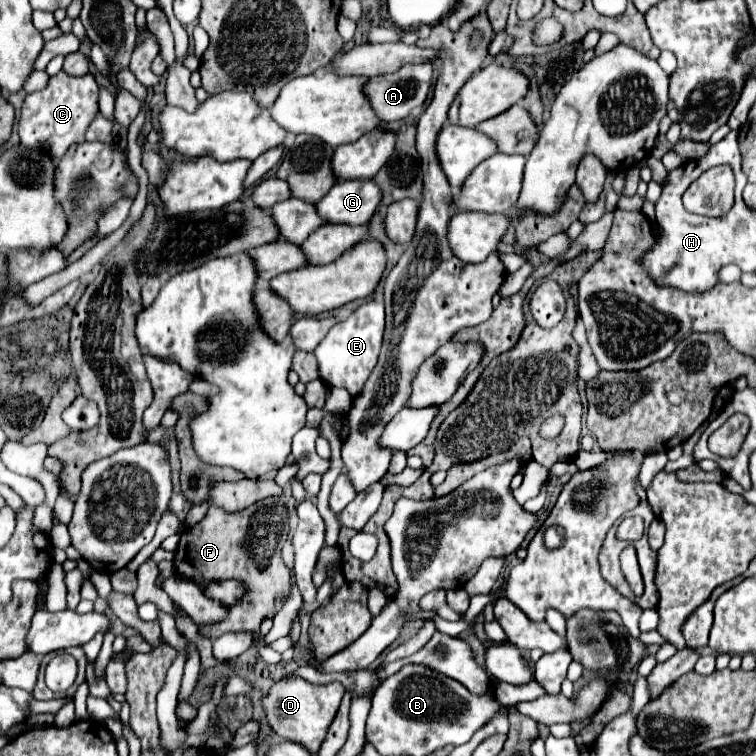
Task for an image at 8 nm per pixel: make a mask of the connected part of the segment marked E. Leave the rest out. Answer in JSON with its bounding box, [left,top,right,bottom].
[313,301,385,397]

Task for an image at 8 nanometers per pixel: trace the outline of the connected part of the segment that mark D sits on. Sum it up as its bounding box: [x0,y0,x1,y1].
[265,679,345,753]

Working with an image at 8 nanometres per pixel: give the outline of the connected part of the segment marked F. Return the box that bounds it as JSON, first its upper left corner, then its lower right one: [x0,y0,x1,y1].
[173,495,295,641]

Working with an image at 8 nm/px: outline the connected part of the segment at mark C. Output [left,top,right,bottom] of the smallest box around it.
[17,71,97,157]

